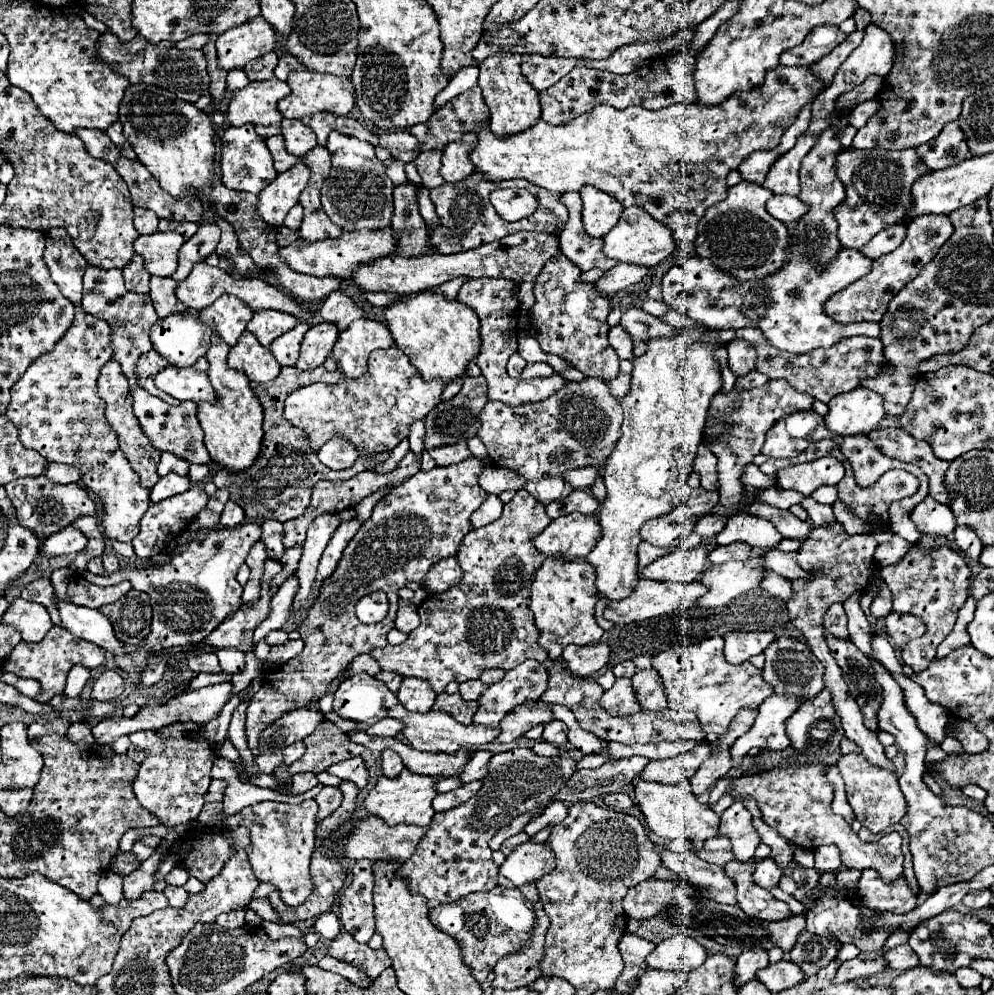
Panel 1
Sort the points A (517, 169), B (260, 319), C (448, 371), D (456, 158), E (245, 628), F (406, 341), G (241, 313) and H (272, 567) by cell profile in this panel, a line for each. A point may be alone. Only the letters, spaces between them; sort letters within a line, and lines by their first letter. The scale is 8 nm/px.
A
B
C F
D
E H
G

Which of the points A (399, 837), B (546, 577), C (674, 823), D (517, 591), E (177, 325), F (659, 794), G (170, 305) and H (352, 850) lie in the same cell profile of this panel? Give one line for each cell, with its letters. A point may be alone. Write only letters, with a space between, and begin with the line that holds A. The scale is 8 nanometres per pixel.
A H
B
C F
D
E
G

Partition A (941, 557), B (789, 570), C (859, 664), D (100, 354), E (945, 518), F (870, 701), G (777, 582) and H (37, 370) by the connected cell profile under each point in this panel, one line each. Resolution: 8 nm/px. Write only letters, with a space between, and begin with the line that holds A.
A
B
C F
D H
E
G

